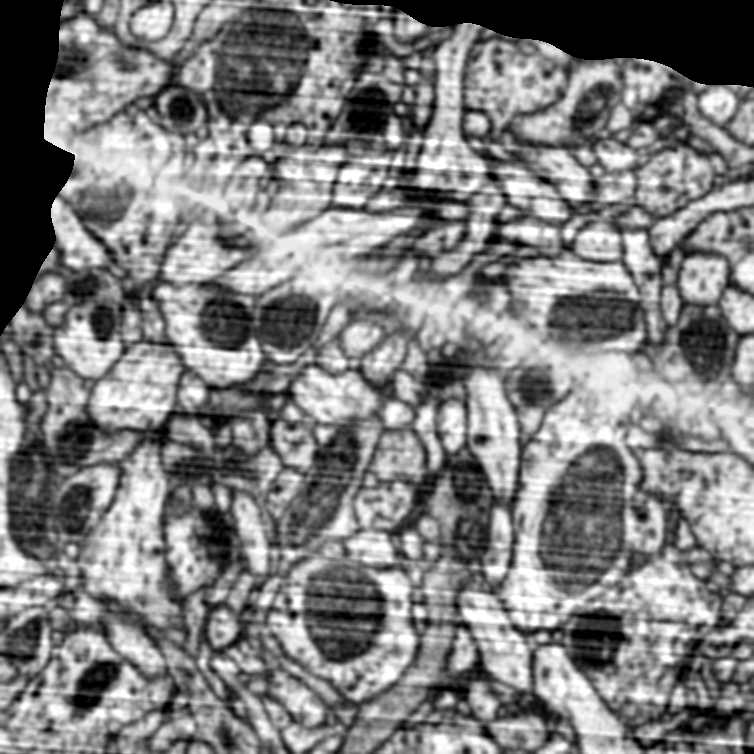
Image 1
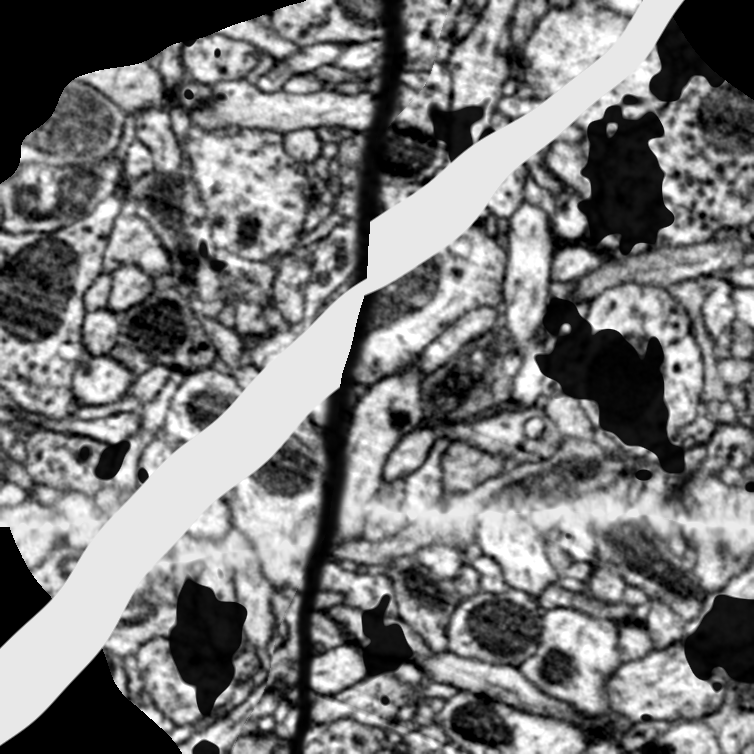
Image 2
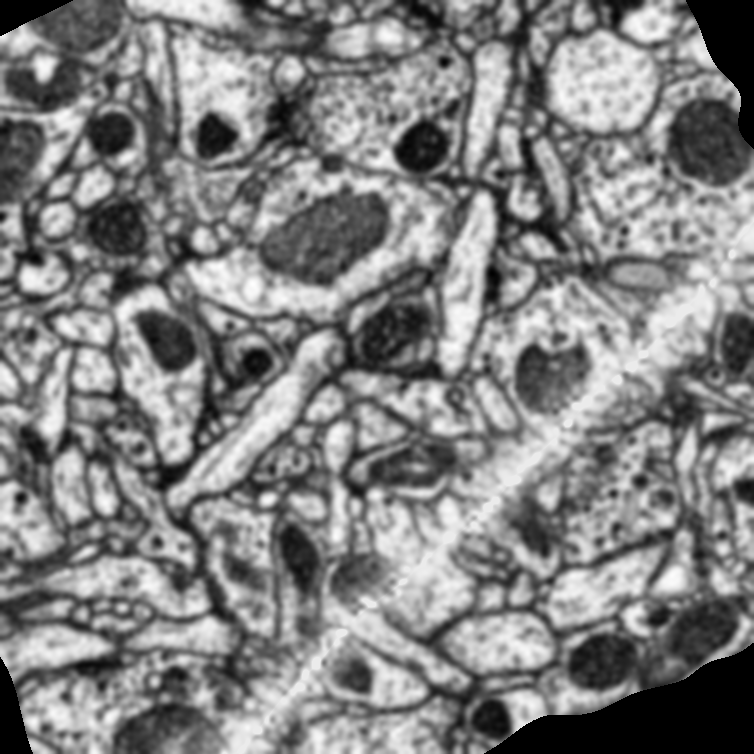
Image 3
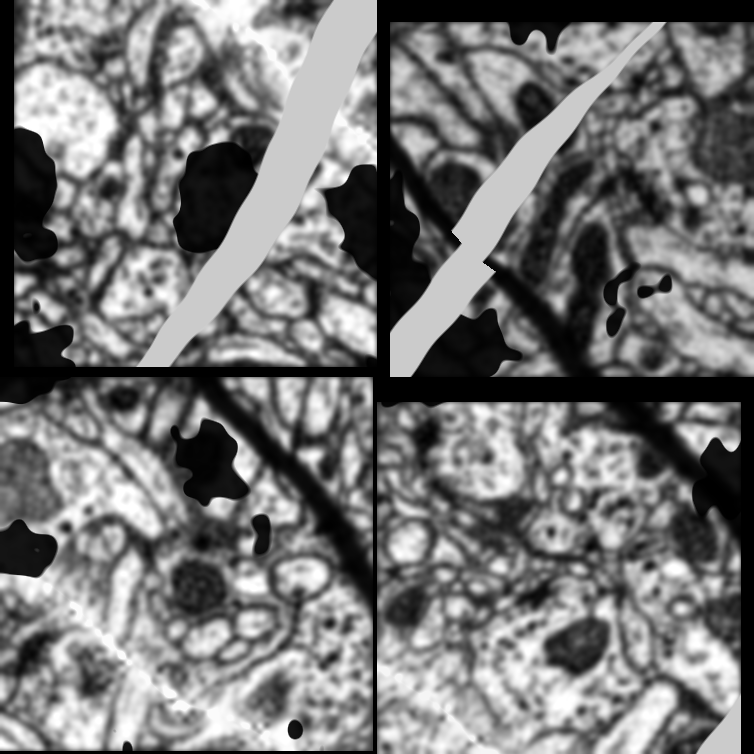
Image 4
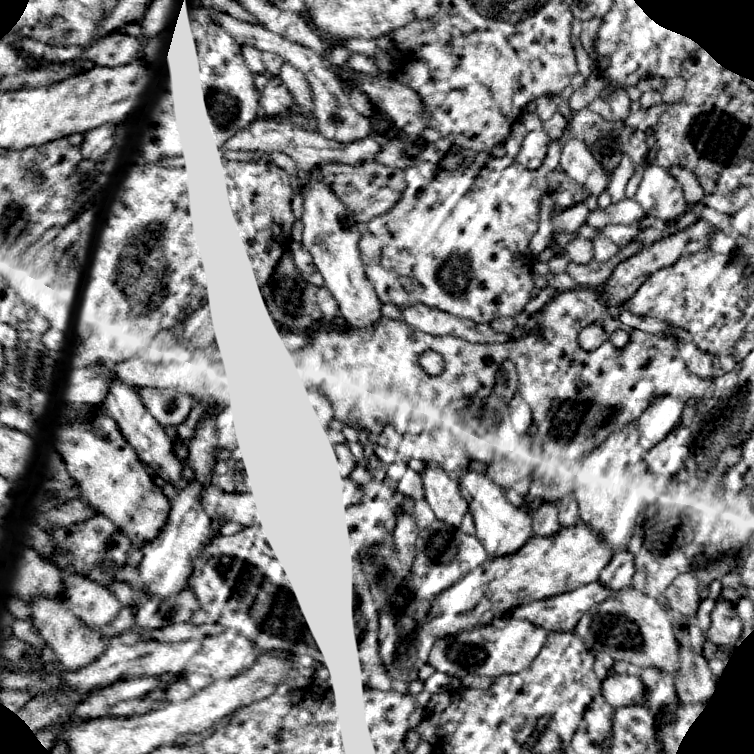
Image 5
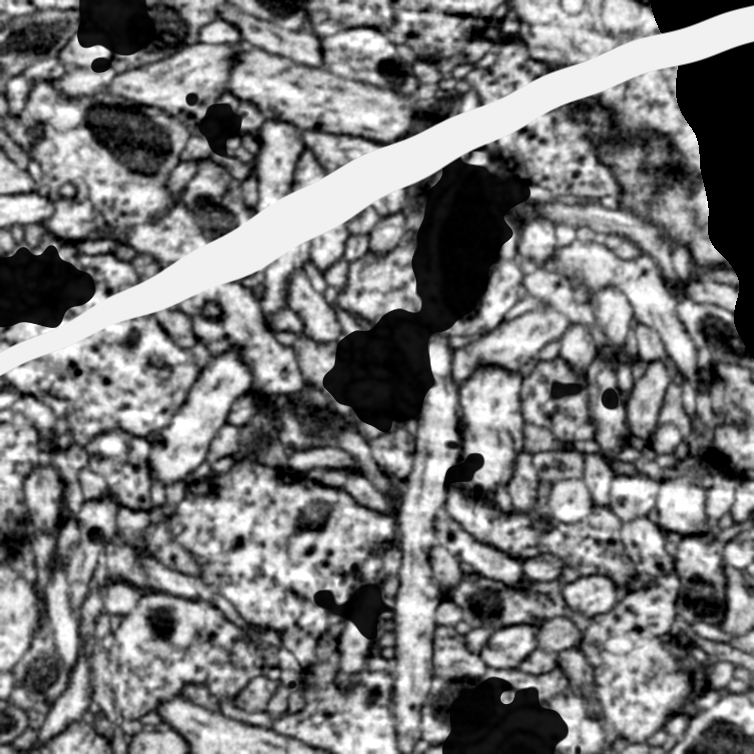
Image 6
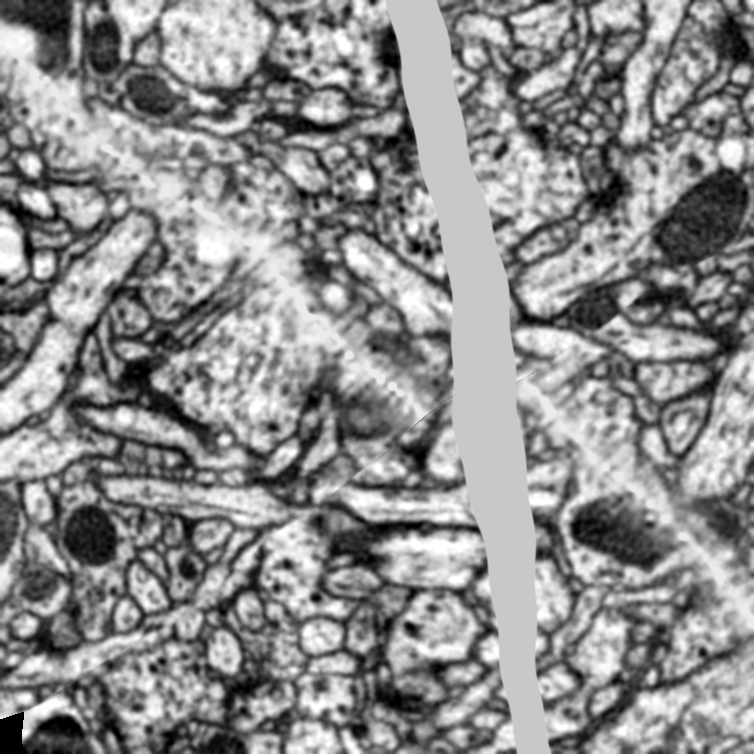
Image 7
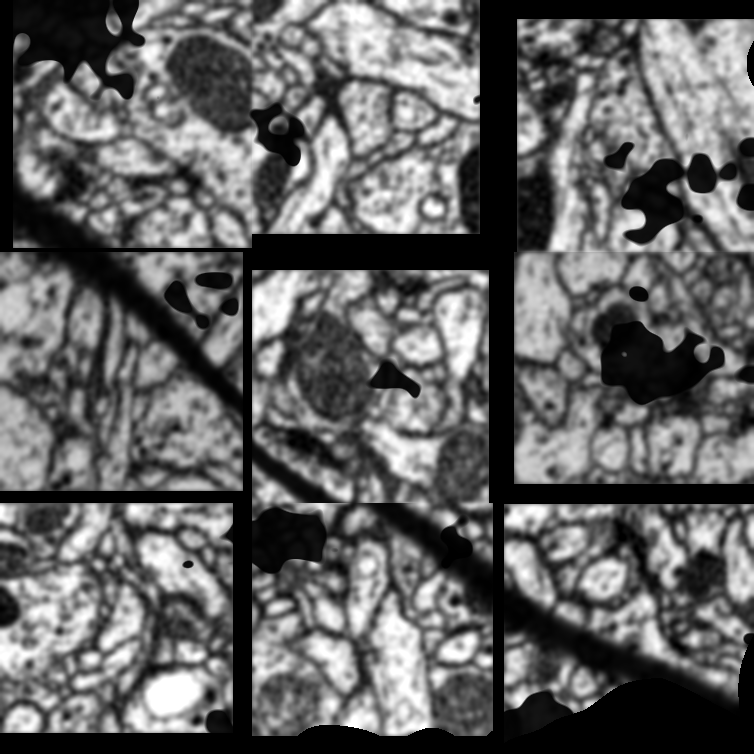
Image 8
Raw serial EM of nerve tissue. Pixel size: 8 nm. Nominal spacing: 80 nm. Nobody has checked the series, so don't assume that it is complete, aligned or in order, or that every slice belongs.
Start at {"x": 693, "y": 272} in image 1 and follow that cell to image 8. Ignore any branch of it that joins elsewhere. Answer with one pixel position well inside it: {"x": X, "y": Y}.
{"x": 603, "y": 580}

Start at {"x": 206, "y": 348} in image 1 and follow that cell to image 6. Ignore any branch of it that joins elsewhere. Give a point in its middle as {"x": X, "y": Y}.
{"x": 276, "y": 163}

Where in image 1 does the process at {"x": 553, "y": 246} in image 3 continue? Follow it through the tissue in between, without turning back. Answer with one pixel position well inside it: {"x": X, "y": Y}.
{"x": 464, "y": 653}

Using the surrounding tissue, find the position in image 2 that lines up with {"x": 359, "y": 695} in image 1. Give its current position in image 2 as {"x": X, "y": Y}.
{"x": 666, "y": 297}

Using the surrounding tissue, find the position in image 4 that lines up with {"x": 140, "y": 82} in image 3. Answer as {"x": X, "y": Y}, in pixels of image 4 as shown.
{"x": 140, "y": 742}

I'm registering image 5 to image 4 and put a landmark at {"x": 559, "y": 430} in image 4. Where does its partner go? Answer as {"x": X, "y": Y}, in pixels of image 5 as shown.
{"x": 658, "y": 365}

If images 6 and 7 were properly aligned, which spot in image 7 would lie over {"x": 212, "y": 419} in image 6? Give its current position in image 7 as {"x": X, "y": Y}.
{"x": 383, "y": 288}

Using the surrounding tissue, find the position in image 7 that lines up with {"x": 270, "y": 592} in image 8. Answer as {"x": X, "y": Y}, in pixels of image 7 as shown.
{"x": 103, "y": 322}

